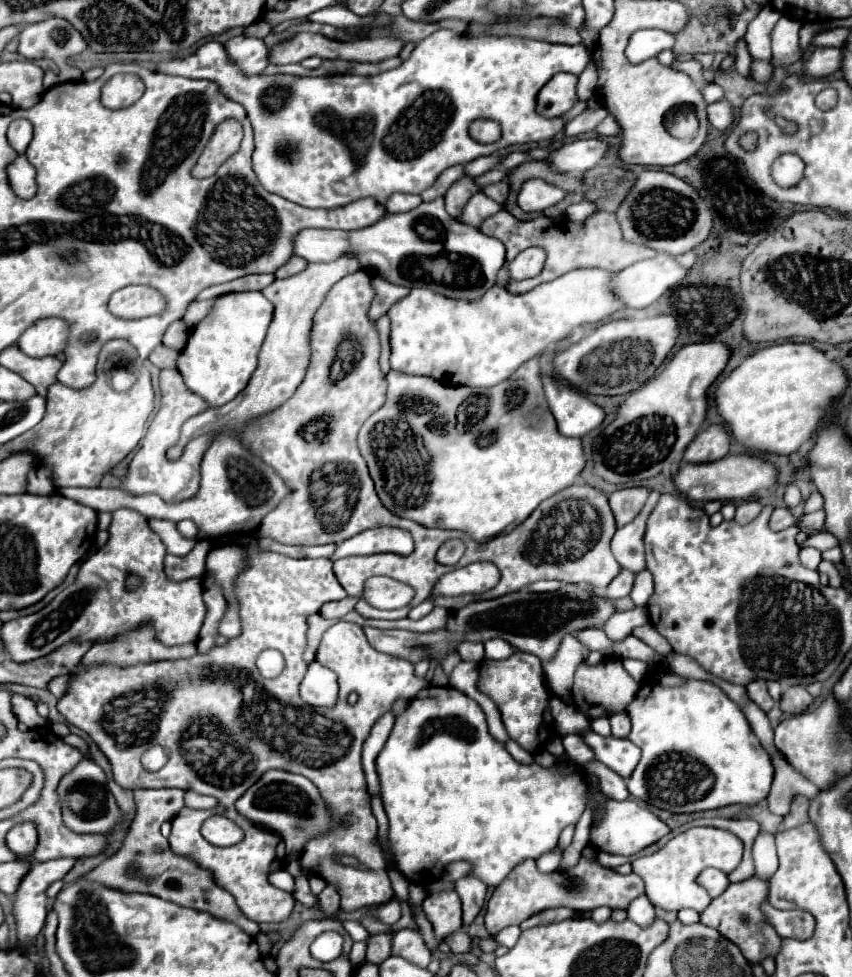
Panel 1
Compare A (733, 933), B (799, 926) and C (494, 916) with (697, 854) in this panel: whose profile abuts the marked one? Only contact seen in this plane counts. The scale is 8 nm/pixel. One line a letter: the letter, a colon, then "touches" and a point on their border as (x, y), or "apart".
A: touches (706, 906)
B: apart
C: touches (642, 880)

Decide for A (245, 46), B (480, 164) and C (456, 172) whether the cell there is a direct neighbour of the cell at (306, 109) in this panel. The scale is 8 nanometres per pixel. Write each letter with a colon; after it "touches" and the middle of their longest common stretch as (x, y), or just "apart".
A: touches (236, 65)
B: touches (479, 157)
C: touches (440, 174)

